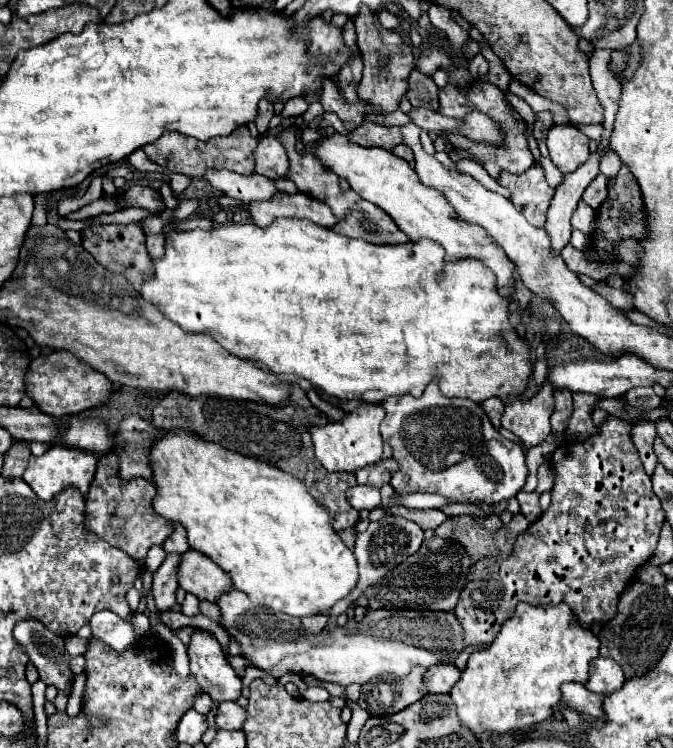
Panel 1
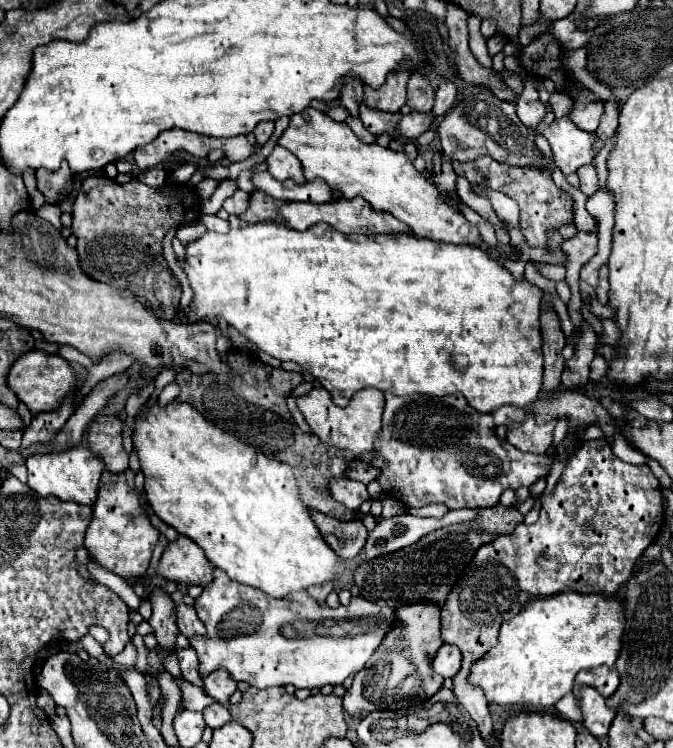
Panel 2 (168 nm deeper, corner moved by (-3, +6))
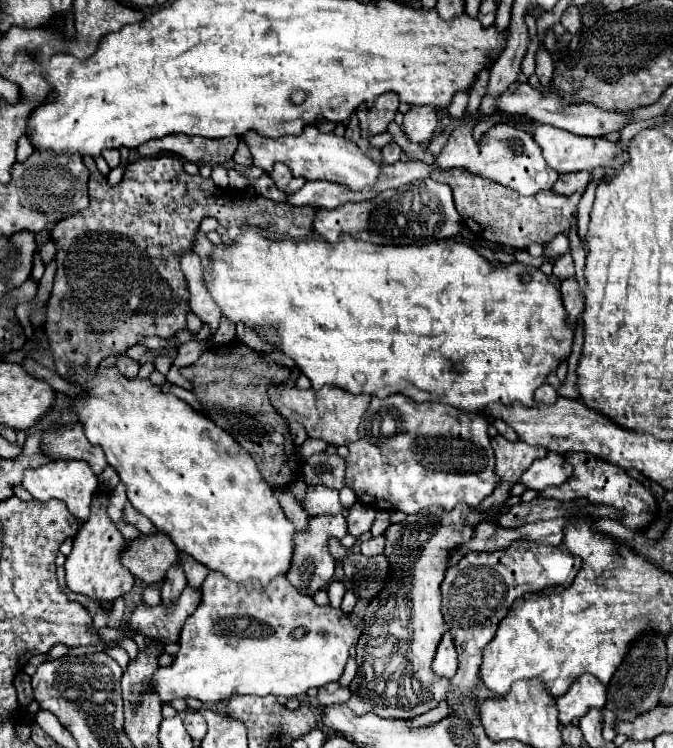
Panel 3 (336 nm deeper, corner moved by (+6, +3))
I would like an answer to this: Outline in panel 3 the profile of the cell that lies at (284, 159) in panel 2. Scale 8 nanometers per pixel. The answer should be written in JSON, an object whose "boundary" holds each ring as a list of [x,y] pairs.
{"boundary":[[[276,163],[274,165],[274,171],[270,173],[270,177],[276,181],[276,185],[278,185],[278,189],[282,189],[284,193],[296,193],[298,189],[302,189],[304,187],[304,179],[300,177],[300,179],[296,179],[292,173],[290,173],[290,169],[286,167],[286,165],[282,165],[282,163]]]}

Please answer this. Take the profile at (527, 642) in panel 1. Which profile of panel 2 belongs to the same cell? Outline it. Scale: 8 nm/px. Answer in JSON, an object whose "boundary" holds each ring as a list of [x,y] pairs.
{"boundary":[[[563,590],[555,596],[537,598],[533,602],[527,602],[515,618],[503,622],[497,646],[493,646],[483,658],[479,658],[479,662],[473,662],[467,680],[483,688],[487,700],[493,704],[503,704],[503,706],[521,704],[525,708],[537,708],[537,710],[551,708],[565,694],[573,692],[573,682],[577,672],[597,668],[601,664],[613,668],[615,658],[619,654],[623,622],[625,622],[623,604],[615,596],[605,598],[601,594],[579,594],[573,590]]]}

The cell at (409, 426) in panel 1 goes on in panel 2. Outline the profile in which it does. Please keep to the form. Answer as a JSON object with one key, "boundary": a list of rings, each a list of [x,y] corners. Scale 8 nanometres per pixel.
{"boundary":[[[387,392],[383,428],[375,450],[377,458],[371,464],[381,468],[377,480],[383,492],[401,500],[407,508],[421,508],[433,502],[441,502],[451,510],[491,508],[507,488],[533,486],[541,476],[549,474],[553,464],[547,456],[527,454],[497,438],[491,414],[467,406],[459,392],[443,398],[395,396]]]}

